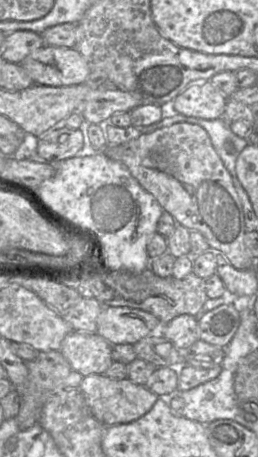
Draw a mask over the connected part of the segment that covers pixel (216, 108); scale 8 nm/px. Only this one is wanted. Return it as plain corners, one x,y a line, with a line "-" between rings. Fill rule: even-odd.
209,81
197,82
187,87
174,99
177,113
201,119
224,117
228,97

